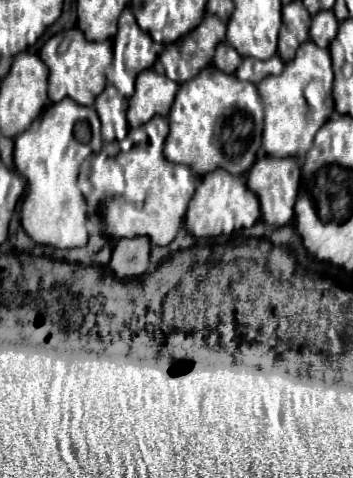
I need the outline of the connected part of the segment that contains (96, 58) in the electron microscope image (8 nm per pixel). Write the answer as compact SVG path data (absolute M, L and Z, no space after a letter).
M68 29L56 33L46 45L40 49L40 59L48 65L48 97L52 103L58 103L66 97L76 101L78 105L94 105L94 99L102 93L106 85L106 69L112 63L112 41L90 43L84 39L82 31Z

